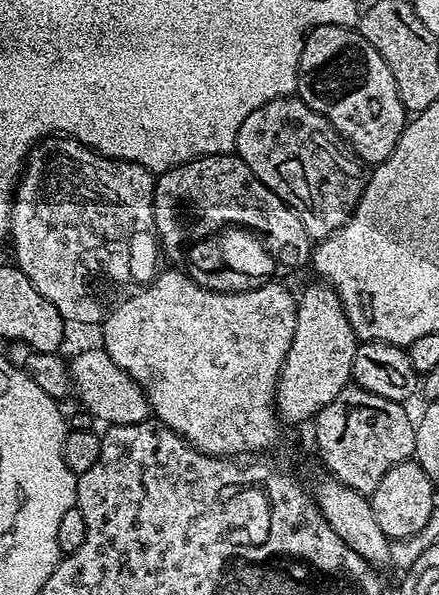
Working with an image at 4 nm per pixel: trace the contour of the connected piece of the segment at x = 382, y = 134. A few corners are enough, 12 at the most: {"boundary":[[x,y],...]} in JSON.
{"boundary":[[355,28],[308,32],[295,92],[367,166],[409,113]]}

